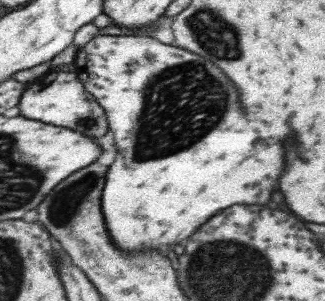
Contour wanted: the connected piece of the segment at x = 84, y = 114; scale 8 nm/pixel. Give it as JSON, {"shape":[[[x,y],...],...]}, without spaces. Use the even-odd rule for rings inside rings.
{"shape":[[[50,70],[44,76],[36,78],[22,92],[20,102],[18,102],[18,110],[20,110],[20,116],[24,116],[28,120],[38,120],[44,124],[70,128],[70,130],[82,132],[90,138],[102,136],[108,128],[104,108],[96,102],[96,98],[92,98],[90,92],[84,90],[84,86],[78,82],[76,72],[58,72],[56,74]]]}

